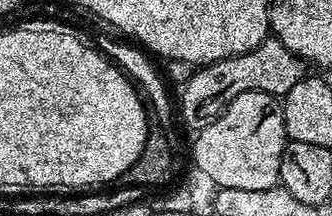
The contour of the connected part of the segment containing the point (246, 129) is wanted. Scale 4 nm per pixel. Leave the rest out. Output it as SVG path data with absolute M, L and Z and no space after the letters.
M247 91L199 128L192 147L192 163L204 167L219 188L270 189L280 182L280 162L288 134L284 128L284 108L275 95Z

